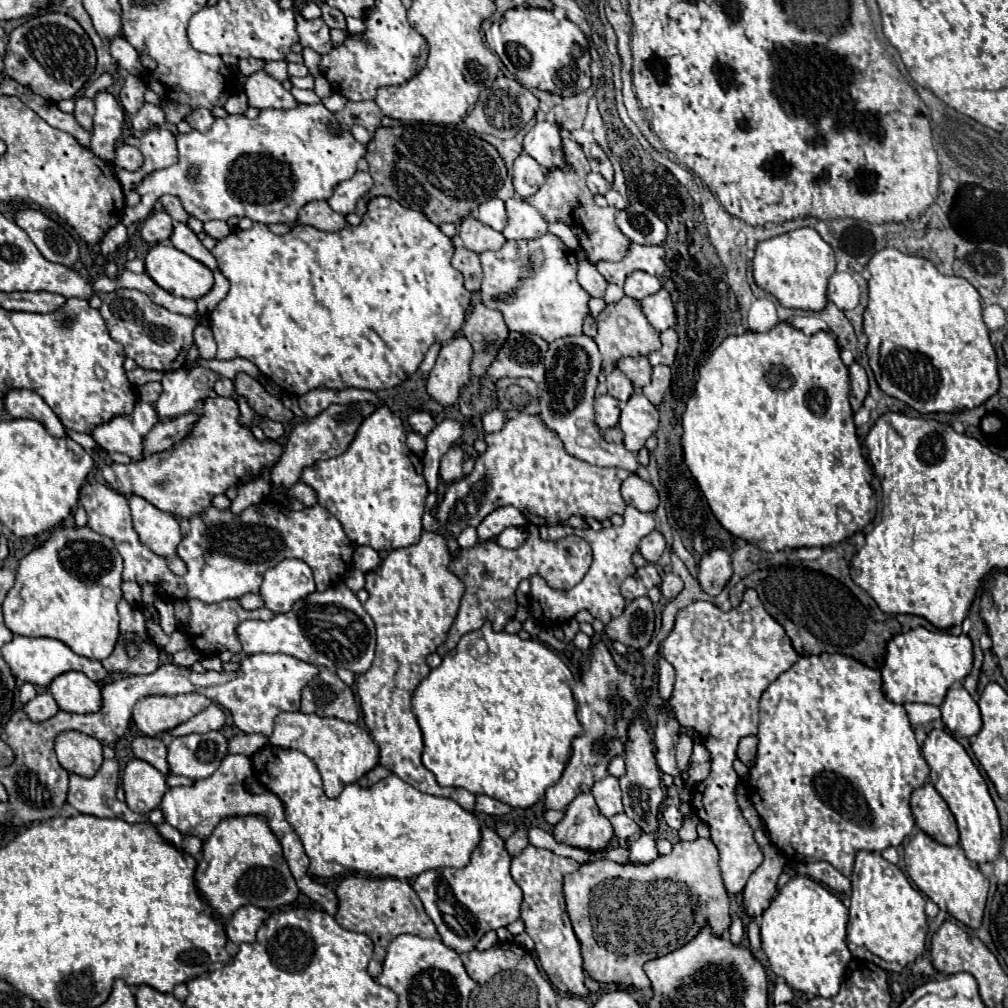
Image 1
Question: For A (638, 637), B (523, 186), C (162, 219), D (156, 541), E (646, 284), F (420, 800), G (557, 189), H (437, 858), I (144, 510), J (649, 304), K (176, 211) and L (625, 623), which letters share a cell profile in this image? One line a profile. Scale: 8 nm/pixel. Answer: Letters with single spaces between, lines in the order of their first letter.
A L
B
C
D I
E
F H
G
J
K

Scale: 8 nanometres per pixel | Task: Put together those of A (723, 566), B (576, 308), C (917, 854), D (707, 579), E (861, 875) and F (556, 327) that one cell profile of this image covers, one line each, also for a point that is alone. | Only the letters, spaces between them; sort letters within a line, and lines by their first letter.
A D
B F
C
E

